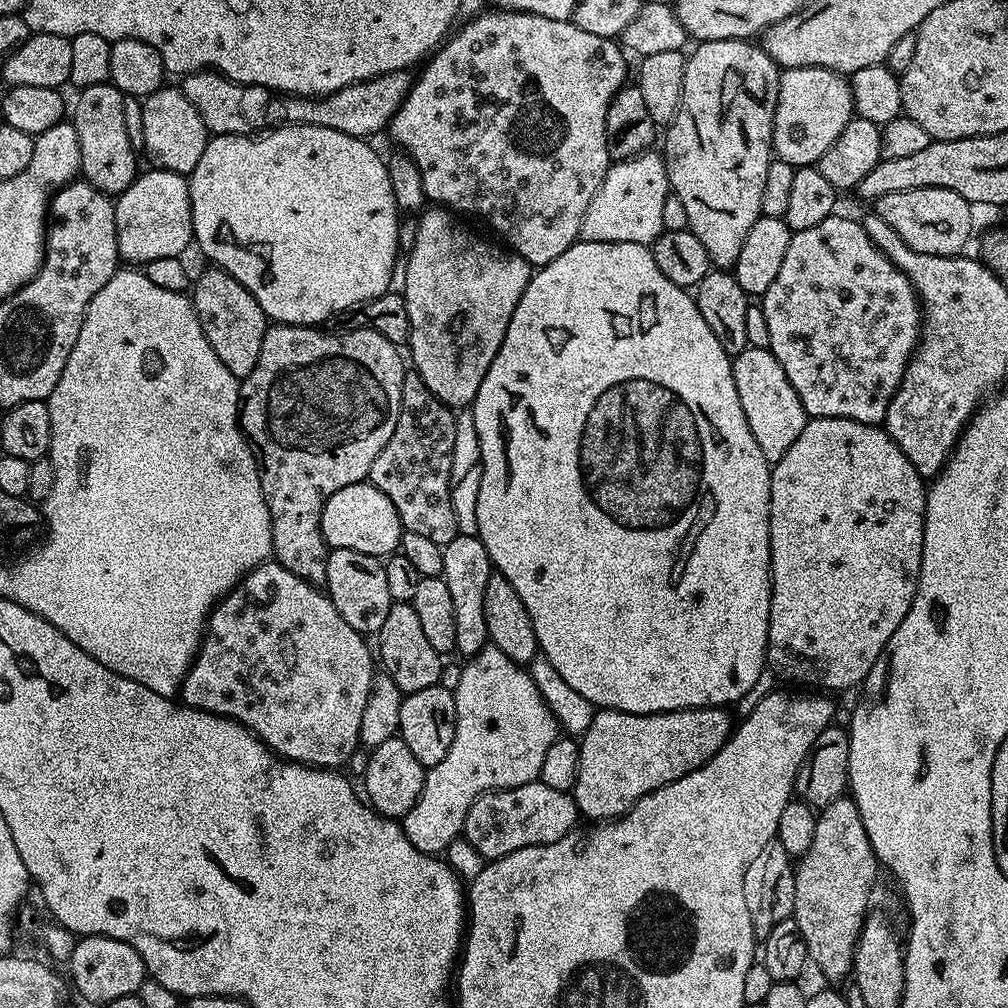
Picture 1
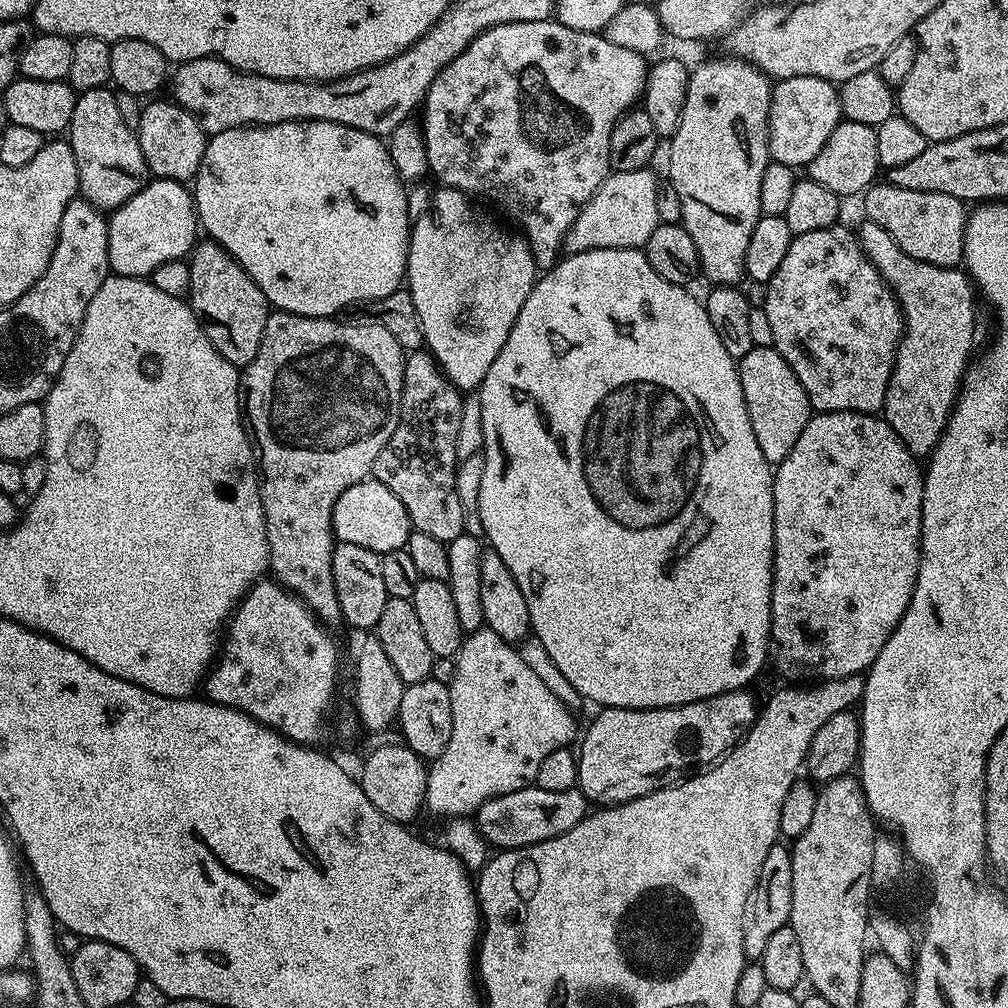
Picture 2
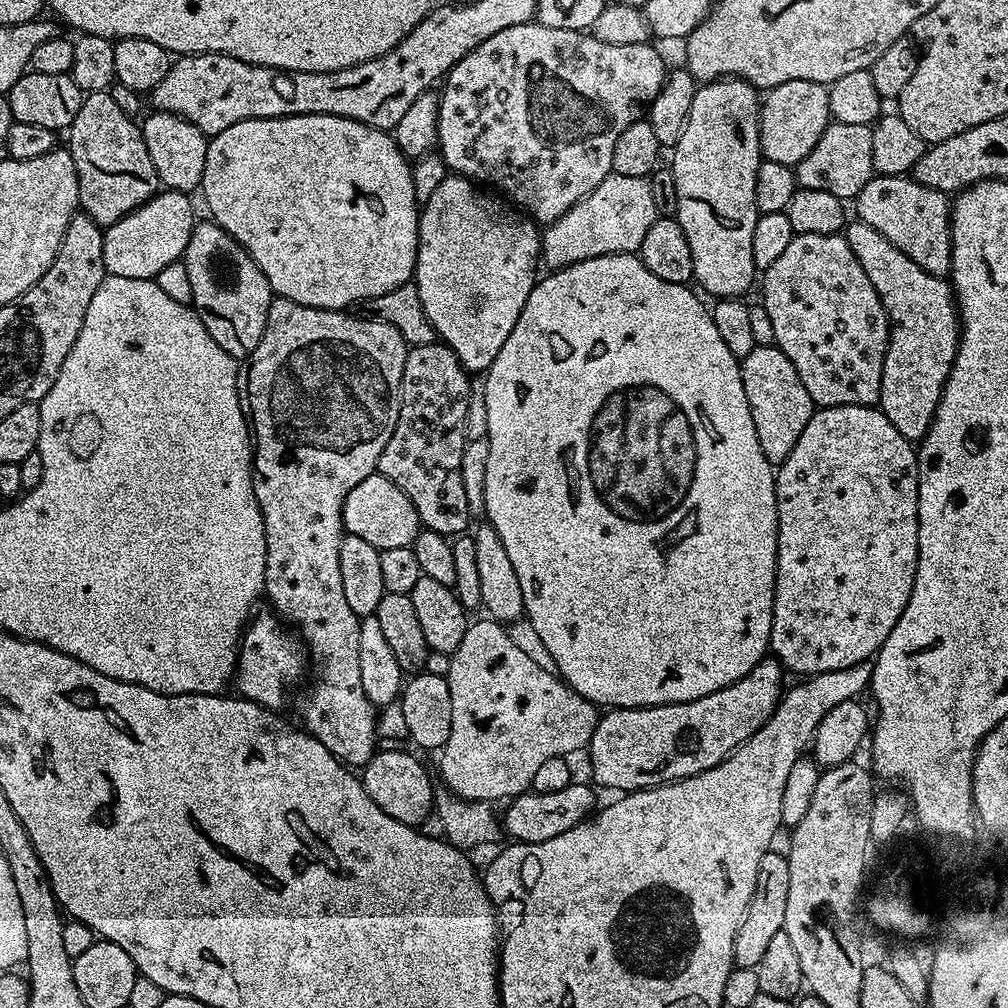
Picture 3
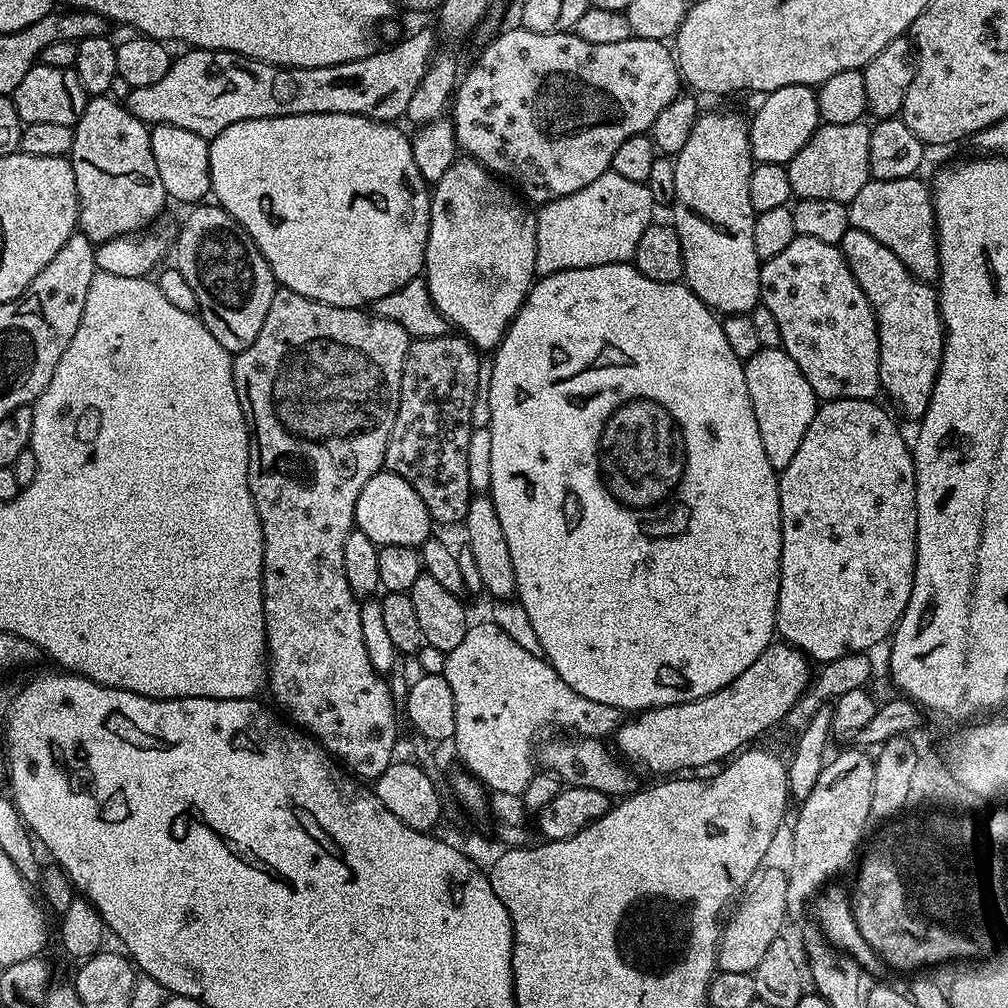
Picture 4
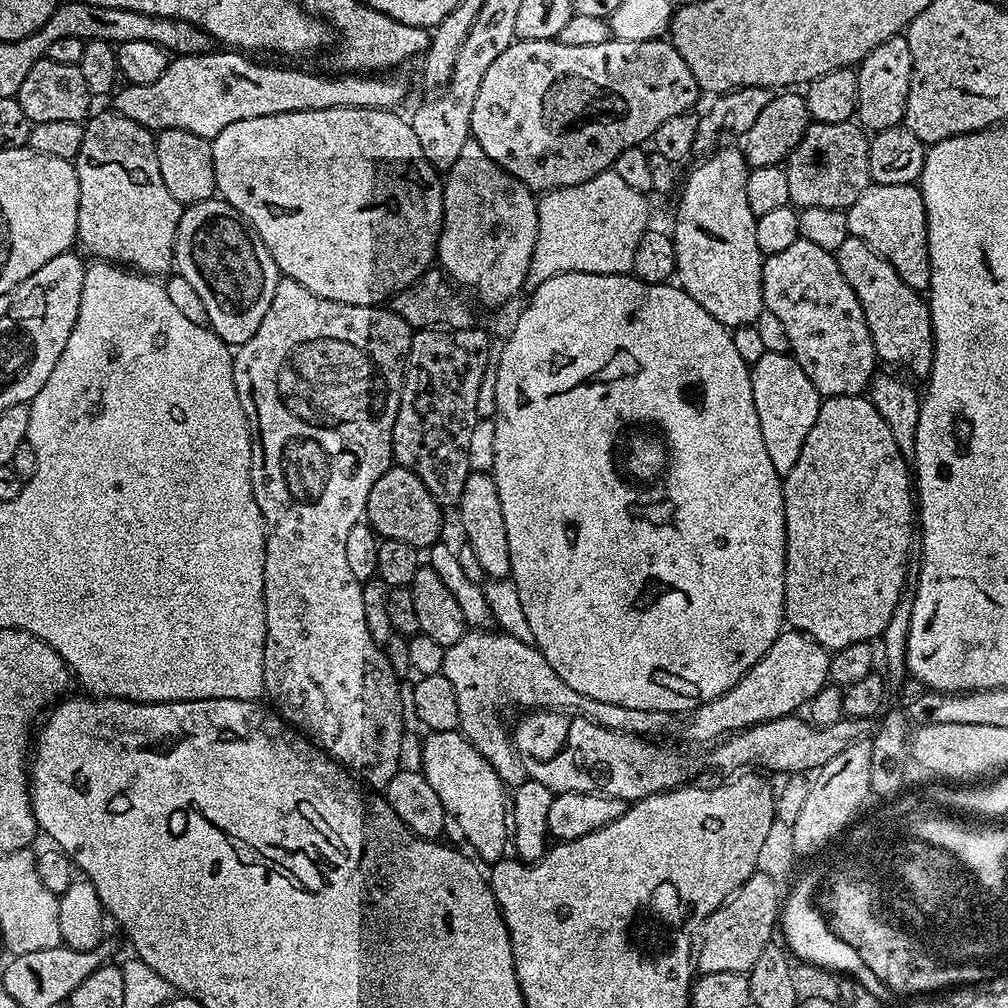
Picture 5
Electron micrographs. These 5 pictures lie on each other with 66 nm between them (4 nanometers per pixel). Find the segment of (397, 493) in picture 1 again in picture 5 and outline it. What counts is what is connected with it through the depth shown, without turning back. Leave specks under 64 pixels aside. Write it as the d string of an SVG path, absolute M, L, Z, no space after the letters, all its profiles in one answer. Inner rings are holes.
M473 326L470 328L418 328L412 333L412 341L410 342L408 353L404 359L404 381L400 387L398 414L394 418L394 426L392 427L392 459L399 467L414 473L422 482L422 486L426 486L426 490L430 490L432 497L434 497L437 504L441 506L447 506L447 504L455 505L460 498L460 486L464 482L468 468L465 463L470 459L468 447L470 446L472 425L475 424L478 419L475 403L478 399L478 390L481 385L482 374L485 373L486 354L489 341L489 334L487 335L484 333L483 330L480 329L480 326Z

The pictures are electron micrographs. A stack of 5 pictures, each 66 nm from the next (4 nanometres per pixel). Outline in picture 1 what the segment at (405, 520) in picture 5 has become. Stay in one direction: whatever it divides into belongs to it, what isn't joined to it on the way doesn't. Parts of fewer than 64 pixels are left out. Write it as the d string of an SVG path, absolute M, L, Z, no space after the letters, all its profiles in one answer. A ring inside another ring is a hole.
M370 482L342 486L342 490L330 494L322 506L320 533L329 549L358 550L358 554L387 558L399 549L401 531L394 502Z

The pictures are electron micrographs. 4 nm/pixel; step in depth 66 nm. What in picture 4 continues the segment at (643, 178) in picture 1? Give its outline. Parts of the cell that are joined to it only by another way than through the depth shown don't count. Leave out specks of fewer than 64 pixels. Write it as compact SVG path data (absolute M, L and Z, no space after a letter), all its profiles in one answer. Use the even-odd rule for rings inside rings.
M609 170L594 178L590 186L548 201L536 217L537 273L629 263L636 255L638 238L654 220L648 187L647 183L630 182L630 178Z

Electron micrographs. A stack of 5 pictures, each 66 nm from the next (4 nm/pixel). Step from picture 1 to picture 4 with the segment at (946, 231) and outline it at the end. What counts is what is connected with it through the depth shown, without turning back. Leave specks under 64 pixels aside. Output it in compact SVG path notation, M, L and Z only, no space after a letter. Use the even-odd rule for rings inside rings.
M916 176L873 180L854 194L848 203L848 222L851 227L866 230L870 238L878 238L886 250L894 250L910 275L932 282L940 275L940 255L936 249L936 215L932 205L932 189Z

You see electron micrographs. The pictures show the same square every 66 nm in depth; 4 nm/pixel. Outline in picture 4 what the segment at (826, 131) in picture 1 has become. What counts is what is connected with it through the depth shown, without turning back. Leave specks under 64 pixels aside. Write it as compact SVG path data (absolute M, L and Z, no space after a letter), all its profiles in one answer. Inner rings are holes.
M807 84L798 86L782 86L778 90L767 93L763 97L760 109L750 116L748 125L748 141L752 147L752 159L756 164L788 165L810 142L810 138L820 127L820 111L816 101L816 92Z

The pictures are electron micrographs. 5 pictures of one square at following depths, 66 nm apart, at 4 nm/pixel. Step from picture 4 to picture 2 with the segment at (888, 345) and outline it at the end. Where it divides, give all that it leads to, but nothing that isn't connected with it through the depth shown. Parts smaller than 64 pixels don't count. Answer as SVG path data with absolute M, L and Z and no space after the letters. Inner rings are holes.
M865 219L864 225L858 228L860 245L870 258L870 262L882 274L882 278L892 287L897 302L900 304L900 312L904 315L904 336L896 351L896 361L890 374L890 382L886 390L886 398L882 409L882 419L892 427L894 434L902 438L906 450L917 458L927 458L932 455L936 443L944 433L948 419L956 405L956 397L960 394L960 385L965 372L970 367L973 359L972 351L976 348L976 300L978 292L972 283L967 271L955 268L939 268L930 266L930 262L918 262L918 258L910 258L882 226L874 221Z

